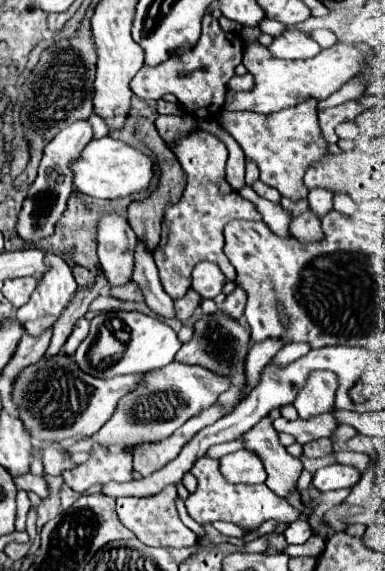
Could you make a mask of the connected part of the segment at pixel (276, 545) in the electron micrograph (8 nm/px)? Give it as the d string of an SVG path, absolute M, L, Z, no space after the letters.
M269 533L269 535L267 535L267 543L269 543L269 547L267 547L265 555L275 555L275 553L283 551L285 545L287 545L283 533Z

